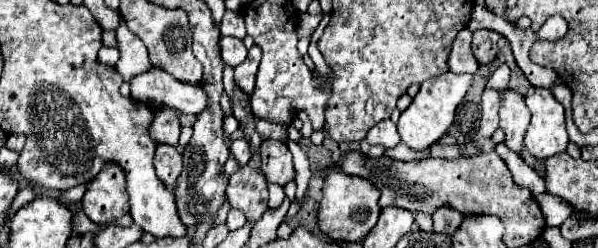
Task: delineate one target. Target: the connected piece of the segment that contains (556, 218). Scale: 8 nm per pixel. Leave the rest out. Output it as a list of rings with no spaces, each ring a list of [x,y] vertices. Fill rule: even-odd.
[[[541,193],[535,197],[539,203],[539,209],[545,217],[545,223],[549,227],[559,227],[563,221],[573,214],[573,208],[566,201],[561,201],[561,197],[551,195],[551,193]]]

